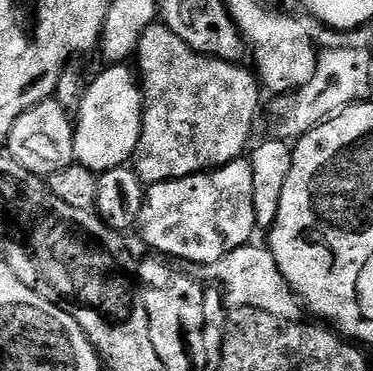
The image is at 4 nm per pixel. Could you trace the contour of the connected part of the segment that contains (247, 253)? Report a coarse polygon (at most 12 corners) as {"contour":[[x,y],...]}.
{"contour":[[268,245],[200,267],[229,310],[302,321],[303,303]]}

